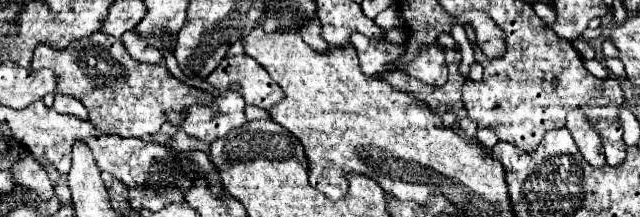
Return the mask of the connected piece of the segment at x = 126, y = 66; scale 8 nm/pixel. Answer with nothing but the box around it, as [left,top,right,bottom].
[31,31,215,139]

